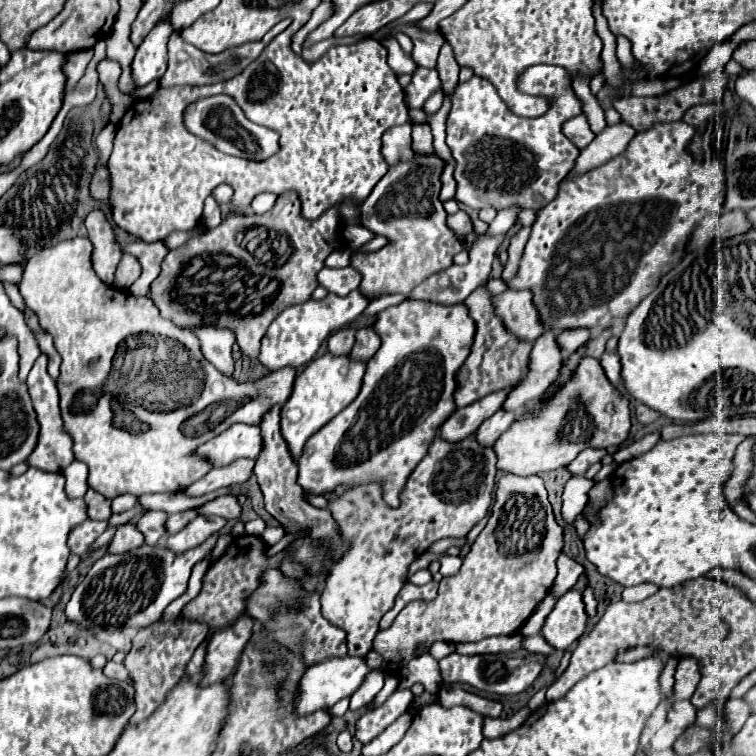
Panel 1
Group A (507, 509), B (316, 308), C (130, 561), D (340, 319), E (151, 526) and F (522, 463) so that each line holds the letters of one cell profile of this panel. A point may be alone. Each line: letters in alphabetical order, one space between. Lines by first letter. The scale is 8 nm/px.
A
B D
C
E
F

